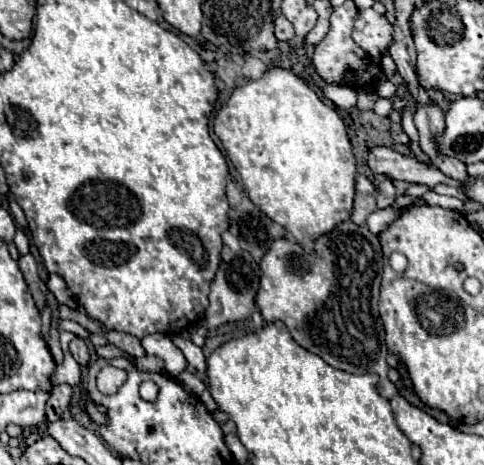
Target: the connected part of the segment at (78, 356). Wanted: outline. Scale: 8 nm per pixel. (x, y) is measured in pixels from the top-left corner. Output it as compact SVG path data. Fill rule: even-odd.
M78 336L70 342L70 354L72 354L72 358L74 358L80 366L88 366L88 362L90 362L90 358L92 358L86 340L84 340L84 338L78 338Z

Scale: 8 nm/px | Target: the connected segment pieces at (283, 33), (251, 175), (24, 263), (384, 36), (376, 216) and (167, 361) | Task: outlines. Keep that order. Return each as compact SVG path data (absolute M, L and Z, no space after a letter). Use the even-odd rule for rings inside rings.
M278 16L274 20L274 26L276 26L276 38L278 40L290 40L290 38L294 38L294 26L284 16Z
M276 66L260 80L248 80L238 86L218 112L214 132L222 140L234 168L240 172L250 200L276 224L284 226L306 252L314 254L314 242L350 218L356 184L356 158L352 154L346 126L338 112L326 106L294 72Z
M26 254L26 256L20 256L18 258L18 264L20 264L20 270L30 286L30 292L32 296L36 298L36 304L38 308L44 308L44 296L40 292L40 286L38 286L38 262L34 258L34 254Z
M374 8L360 10L360 16L352 32L358 46L374 58L382 58L392 44L392 24L386 16L378 14Z
M388 206L388 208L382 208L382 210L376 210L368 216L368 228L374 232L374 234L380 234L382 230L386 230L398 216L400 216L402 208L396 208L396 206Z
M150 334L142 338L142 346L146 354L158 356L164 362L164 368L174 368L174 374L182 372L182 368L188 366L182 350L166 334Z

